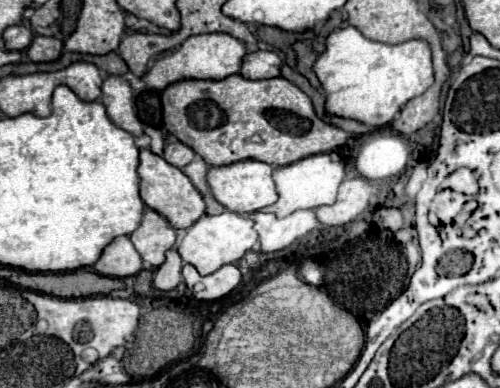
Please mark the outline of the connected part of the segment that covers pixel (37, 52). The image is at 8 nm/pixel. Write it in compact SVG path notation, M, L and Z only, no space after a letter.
M34 36L28 46L28 58L32 62L52 62L62 52L62 42L50 36Z

